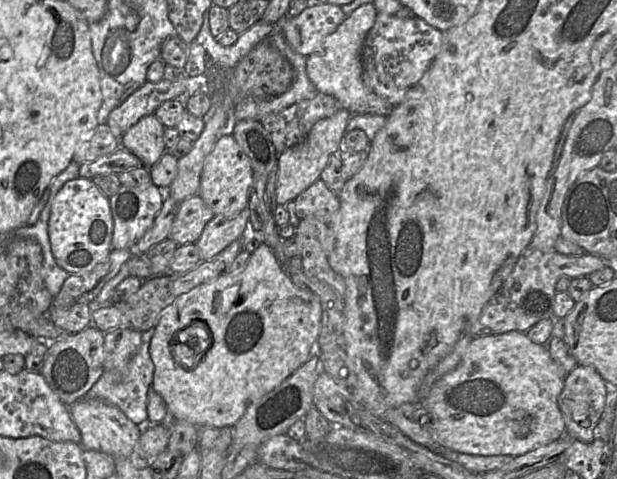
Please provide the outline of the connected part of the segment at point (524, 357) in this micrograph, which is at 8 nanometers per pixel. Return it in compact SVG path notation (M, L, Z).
M509 331L501 334L478 336L469 343L459 365L452 371L440 377L432 385L427 396L420 401L431 416L433 439L440 445L465 454L484 456L505 455L516 457L551 443L565 435L566 427L558 405L558 397L563 390L564 379L567 374L568 373L565 373L553 360L548 348L530 340L525 332Z

